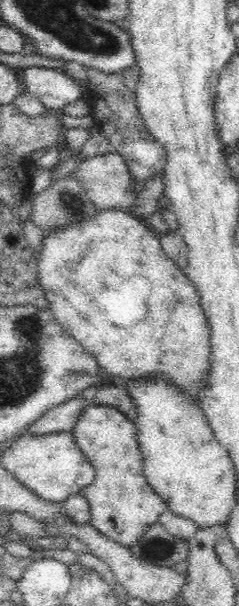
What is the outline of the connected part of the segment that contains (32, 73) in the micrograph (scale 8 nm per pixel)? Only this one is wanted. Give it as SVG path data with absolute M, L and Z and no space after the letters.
M26 67L22 82L28 93L46 109L64 109L82 98L77 83L56 68Z

